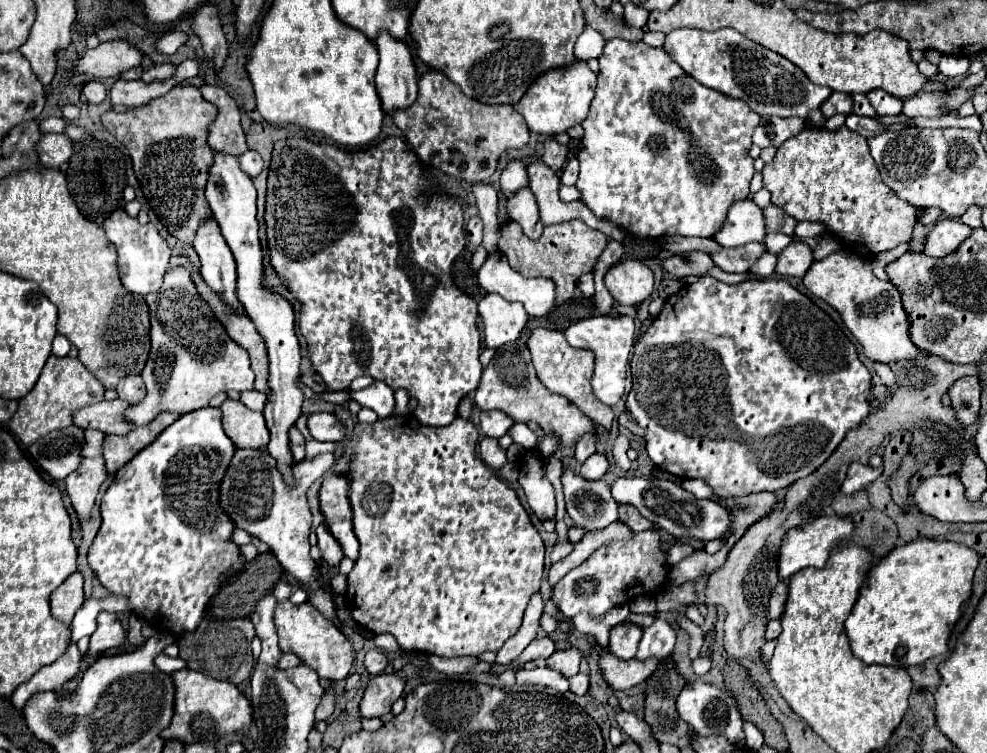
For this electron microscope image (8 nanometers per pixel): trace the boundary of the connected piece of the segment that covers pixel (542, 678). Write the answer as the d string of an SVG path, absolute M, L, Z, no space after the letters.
M549 666L533 668L533 670L519 668L519 670L517 670L517 684L519 684L519 686L543 684L543 686L555 688L555 690L559 690L559 692L567 692L567 690L569 690L569 680L567 680L565 676L561 676L559 672L551 670Z

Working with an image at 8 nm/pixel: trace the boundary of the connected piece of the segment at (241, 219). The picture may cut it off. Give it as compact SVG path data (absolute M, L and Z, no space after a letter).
M215 152L213 166L209 168L209 180L205 196L209 200L211 212L215 220L219 222L221 234L225 242L229 244L235 262L237 262L237 296L243 304L247 316L257 326L257 332L263 336L269 352L269 396L263 408L263 416L267 422L267 428L271 432L269 442L269 454L279 462L279 468L287 480L287 484L293 484L291 478L291 450L289 450L289 438L287 432L295 424L295 420L301 414L301 402L303 392L299 388L299 362L301 362L301 350L299 340L295 336L295 316L291 304L279 296L269 292L263 282L263 252L259 244L259 226L257 226L257 192L253 186L253 180L239 168L239 162L235 156Z

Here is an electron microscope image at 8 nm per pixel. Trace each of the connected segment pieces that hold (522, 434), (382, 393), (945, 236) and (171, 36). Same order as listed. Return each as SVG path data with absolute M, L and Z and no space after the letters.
M515 423L507 433L513 438L514 443L527 450L534 447L537 440L536 434L523 423Z
M375 380L369 388L363 388L363 390L357 390L357 392L349 390L349 398L359 402L361 406L375 410L379 418L387 418L395 410L393 390L385 382L379 382L379 380Z
M945 218L941 222L935 222L927 234L925 242L925 254L933 258L943 258L959 248L965 238L969 238L971 228L963 222L953 222L953 218Z
M171 29L165 32L153 46L157 48L157 52L171 56L171 54L180 46L184 45L187 40L188 36L186 33L179 29Z

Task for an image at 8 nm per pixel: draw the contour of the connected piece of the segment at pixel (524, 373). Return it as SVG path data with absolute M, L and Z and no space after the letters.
M511 342L495 350L493 360L483 370L473 400L481 410L501 410L519 422L537 422L543 428L543 432L557 432L561 436L561 448L575 446L585 432L595 432L593 422L585 414L581 414L577 406L573 406L567 398L549 392L539 382L531 364L529 348L523 342Z

